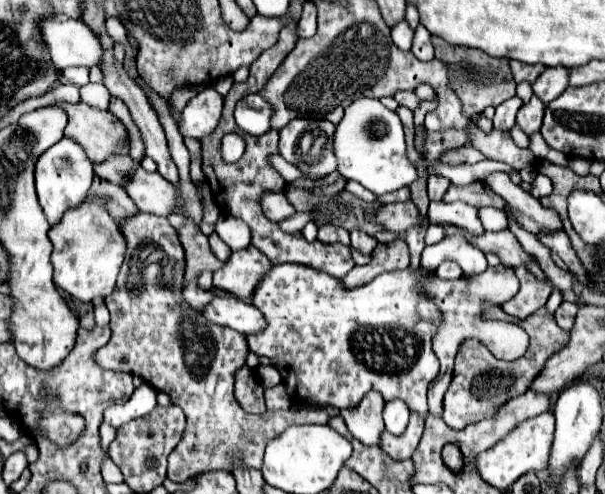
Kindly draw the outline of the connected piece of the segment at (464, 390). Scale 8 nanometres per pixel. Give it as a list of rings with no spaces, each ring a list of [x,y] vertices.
[[[538,309],[536,313],[528,315],[526,319],[516,319],[516,323],[530,335],[528,351],[516,361],[496,359],[482,343],[478,343],[474,339],[468,339],[462,343],[462,347],[456,355],[456,367],[454,367],[452,383],[444,395],[442,419],[446,421],[448,427],[464,429],[466,425],[494,417],[496,411],[506,401],[510,401],[514,395],[522,395],[530,389],[532,379],[536,379],[536,375],[540,375],[540,371],[544,369],[544,363],[556,351],[560,351],[560,347],[564,347],[570,339],[570,333],[560,329],[554,315],[548,313],[546,309]]]

